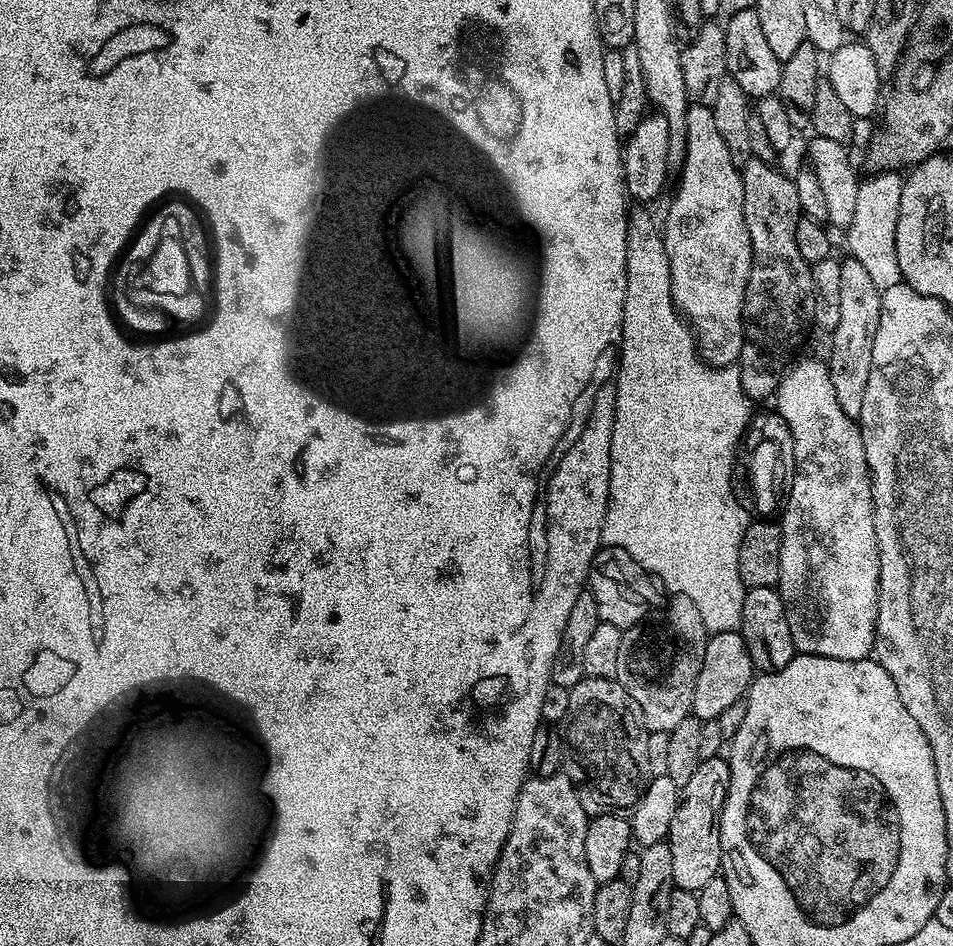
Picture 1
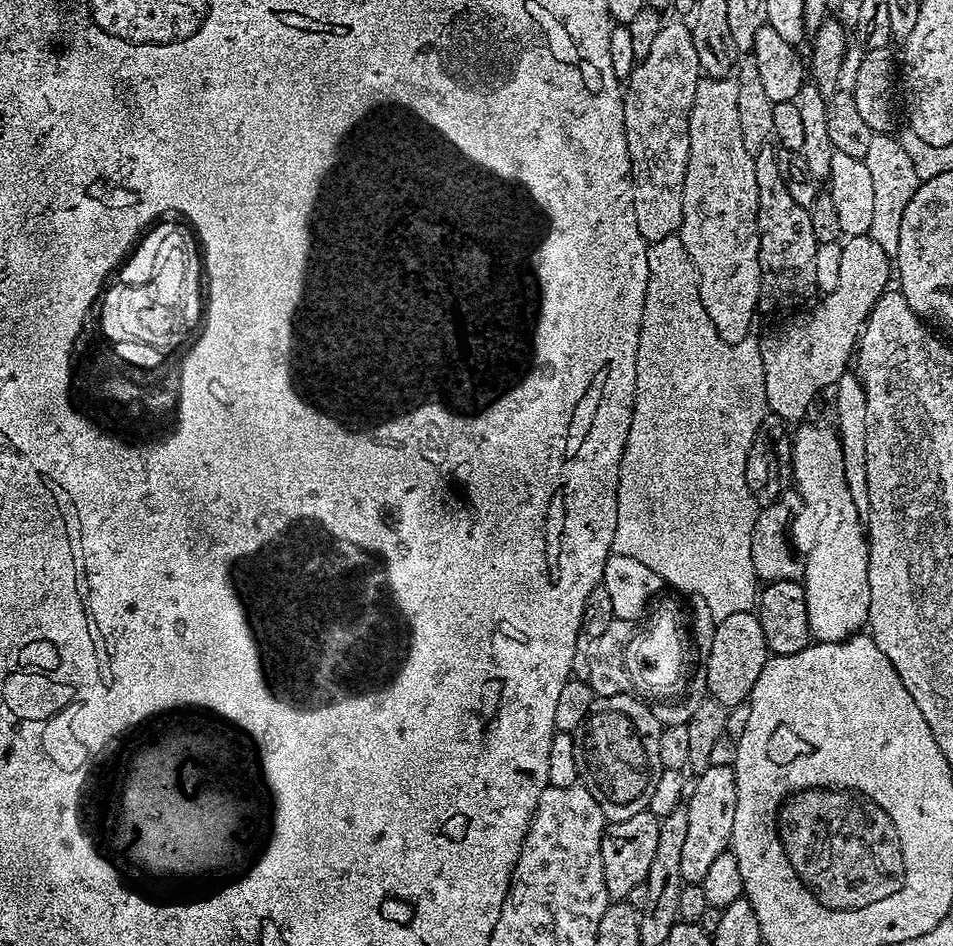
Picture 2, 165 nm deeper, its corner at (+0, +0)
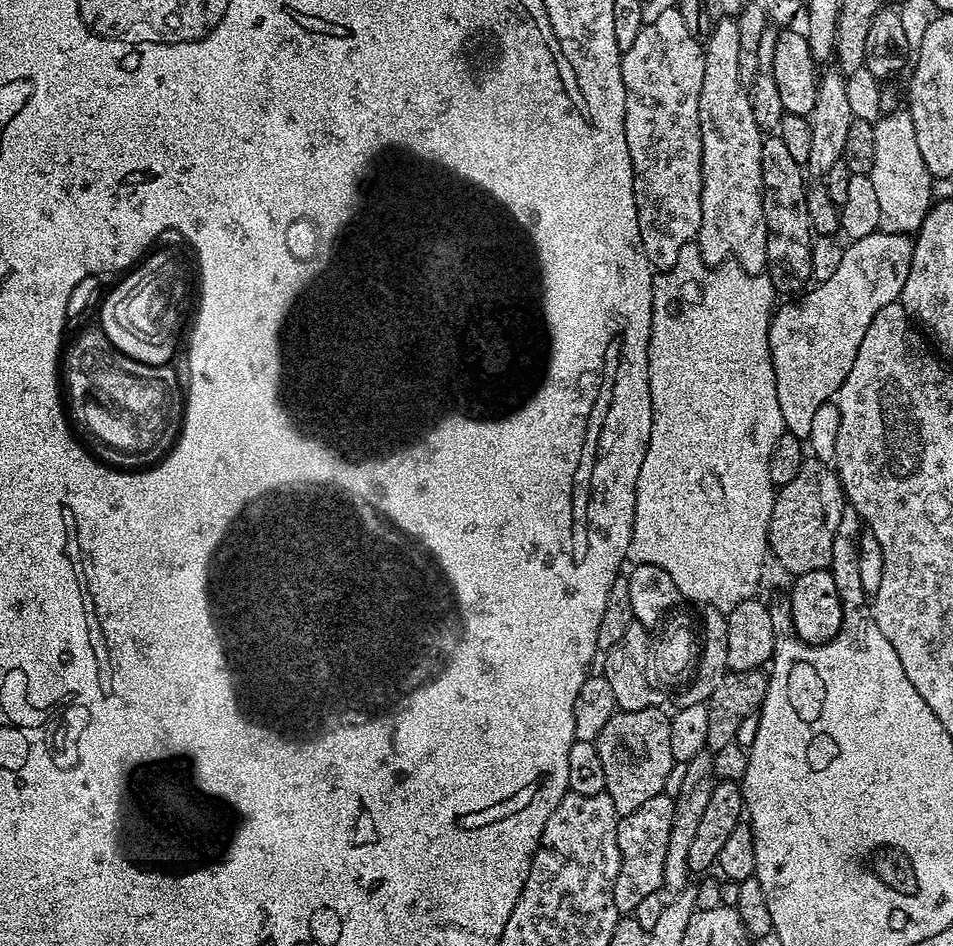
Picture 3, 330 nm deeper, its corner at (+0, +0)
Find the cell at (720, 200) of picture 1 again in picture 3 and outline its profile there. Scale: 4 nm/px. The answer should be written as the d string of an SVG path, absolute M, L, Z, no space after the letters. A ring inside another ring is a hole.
M720 18L713 23L708 39L703 41L704 46L704 69L702 70L702 94L698 98L698 118L700 119L700 129L702 130L702 226L700 232L696 235L695 243L700 250L700 256L705 264L713 266L723 264L725 260L734 260L743 266L747 272L755 276L761 275L767 269L766 262L766 218L764 217L764 187L762 186L762 146L760 141L762 133L758 122L754 122L754 110L750 106L748 97L749 89L742 82L738 74L738 26L735 19Z

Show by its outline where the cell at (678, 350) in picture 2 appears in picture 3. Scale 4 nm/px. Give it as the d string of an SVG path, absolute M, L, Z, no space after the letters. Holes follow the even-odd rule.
M695 243L682 246L678 262L663 269L652 281L652 325L648 343L648 385L652 403L652 429L646 446L646 458L642 458L642 470L638 470L636 505L634 506L634 530L630 538L627 559L633 565L658 566L674 578L681 597L693 604L709 604L725 614L734 610L738 602L746 602L757 595L760 579L764 576L764 559L770 556L768 523L774 510L777 485L770 478L770 450L782 438L784 423L782 409L778 407L778 390L774 382L774 368L768 346L768 327L772 313L778 304L778 293L766 274L755 276L736 263L725 260L715 266L705 264Z

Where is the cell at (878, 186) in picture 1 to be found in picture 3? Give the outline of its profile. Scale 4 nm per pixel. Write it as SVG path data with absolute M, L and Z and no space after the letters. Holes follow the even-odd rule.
M895 110L881 115L872 125L874 130L874 166L871 178L878 198L879 231L907 236L915 234L932 208L934 177L922 162L918 138L914 135L914 122L906 110Z

